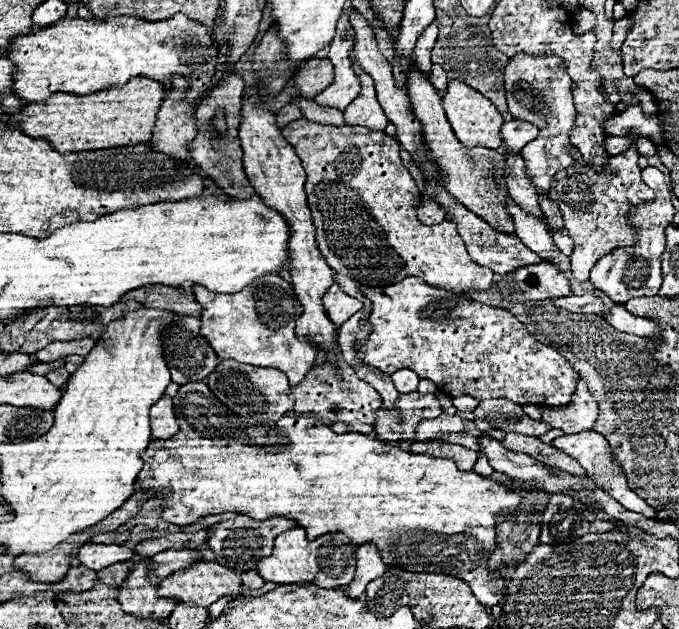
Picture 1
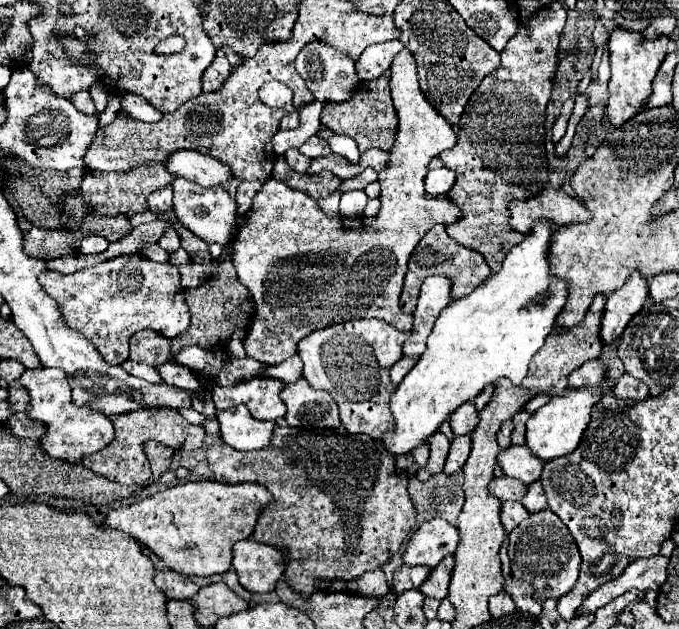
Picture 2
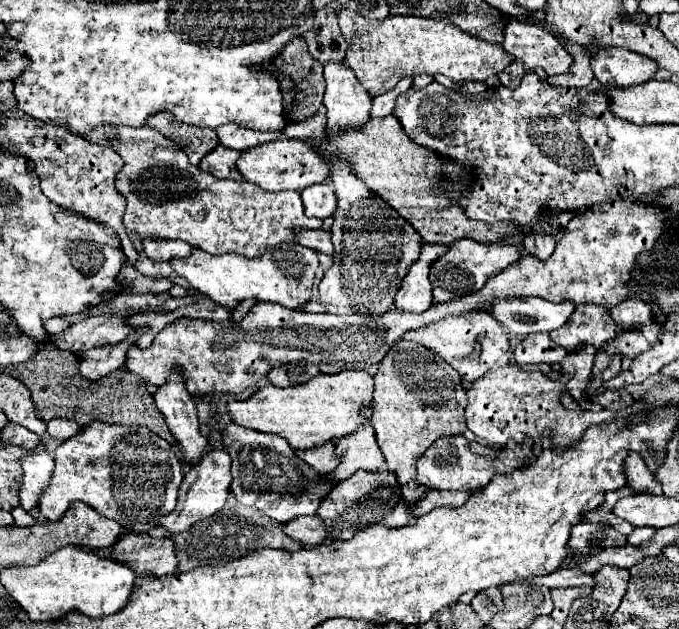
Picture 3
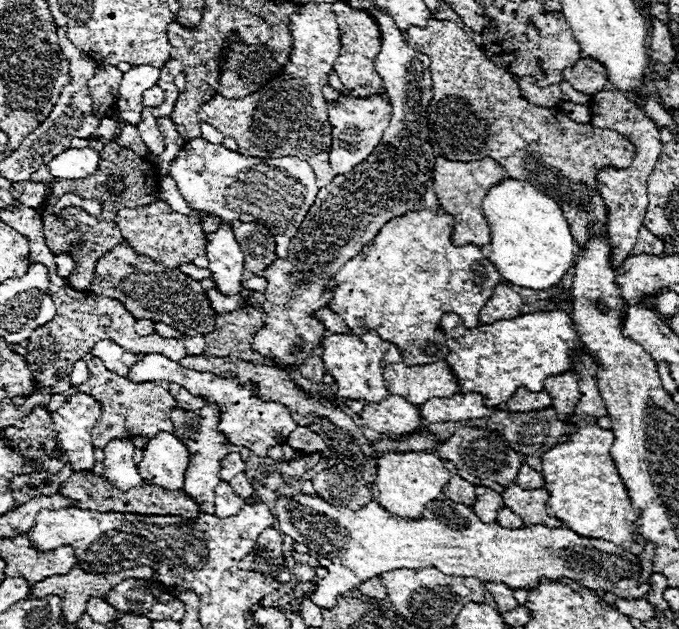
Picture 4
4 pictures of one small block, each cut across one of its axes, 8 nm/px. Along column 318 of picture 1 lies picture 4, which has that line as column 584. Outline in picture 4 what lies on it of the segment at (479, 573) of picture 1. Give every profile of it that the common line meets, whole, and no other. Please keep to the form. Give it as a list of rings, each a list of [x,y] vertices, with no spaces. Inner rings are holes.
[[[580,420],[576,422],[576,432],[570,434],[566,442],[556,444],[542,456],[542,476],[546,484],[544,488],[550,494],[546,512],[562,520],[568,528],[576,530],[576,534],[612,542],[638,556],[642,552],[642,544],[636,544],[632,540],[632,526],[640,516],[640,510],[632,508],[626,486],[622,484],[614,460],[610,458],[612,444],[612,430],[604,430],[596,424]]]

